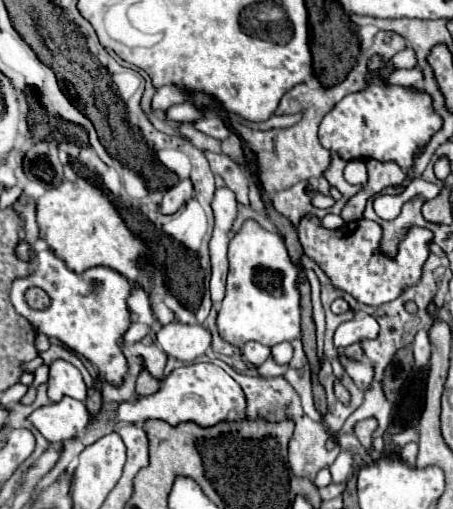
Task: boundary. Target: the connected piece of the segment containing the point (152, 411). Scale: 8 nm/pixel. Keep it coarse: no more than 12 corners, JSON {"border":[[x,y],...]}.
{"border":[[214,363],[122,401],[116,421],[214,427],[246,419],[242,387]]}

